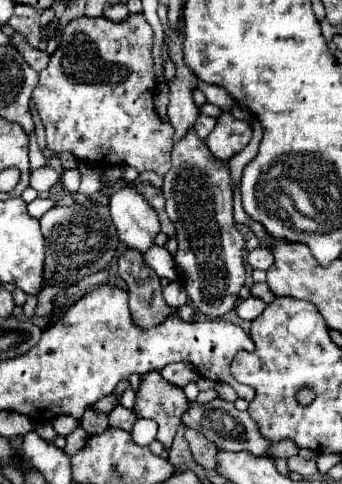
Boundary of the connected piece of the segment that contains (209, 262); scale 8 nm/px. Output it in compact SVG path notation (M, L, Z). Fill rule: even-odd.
M195 129L189 131L173 145L171 169L163 183L165 211L177 227L179 249L173 261L191 305L205 317L221 319L237 305L247 277L245 239L233 221L233 187L227 163L211 155Z

